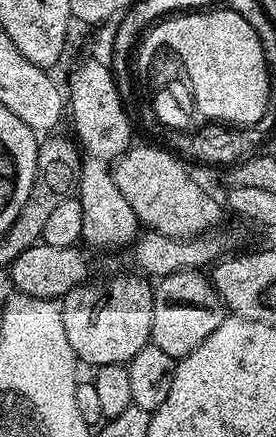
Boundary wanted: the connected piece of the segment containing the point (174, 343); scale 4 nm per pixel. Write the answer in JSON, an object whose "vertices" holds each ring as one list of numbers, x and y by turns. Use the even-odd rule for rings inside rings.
{"vertices":[[203,269,165,274,155,283,152,292,151,345,162,348,162,352,171,358,185,358,202,344,202,340,206,340,206,336,210,336,210,332,214,332,214,328,218,328,218,324,224,322,225,317,224,301]]}

